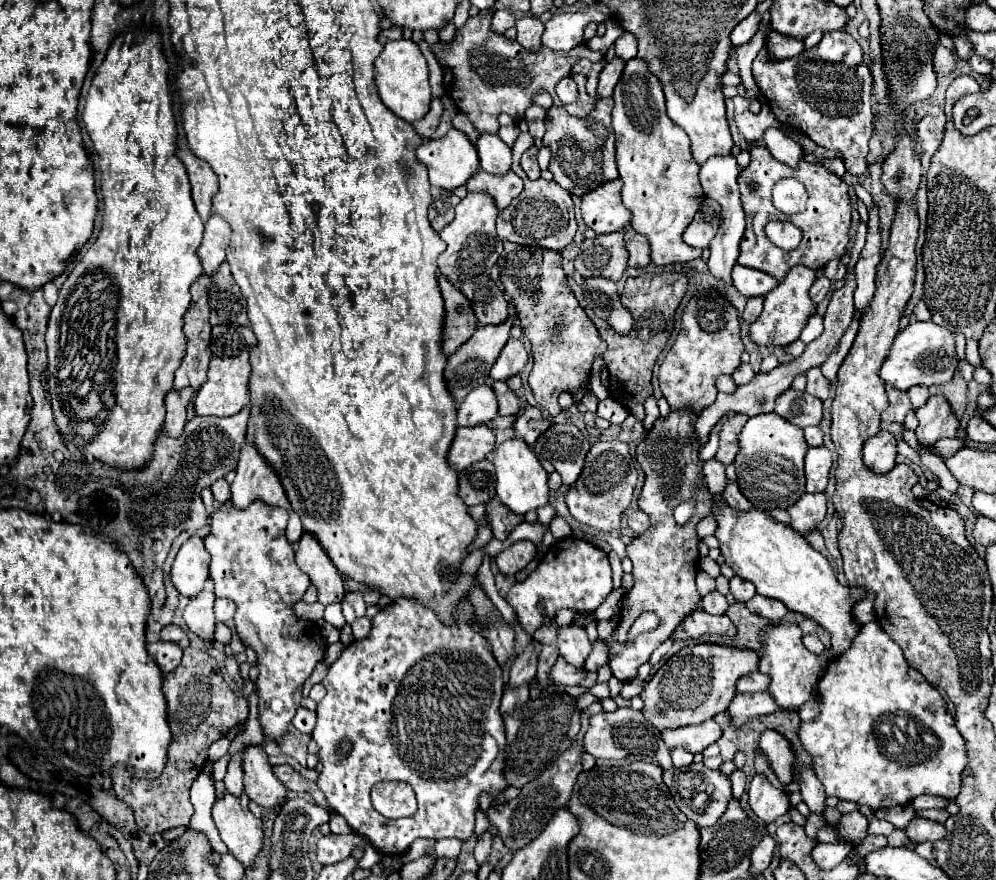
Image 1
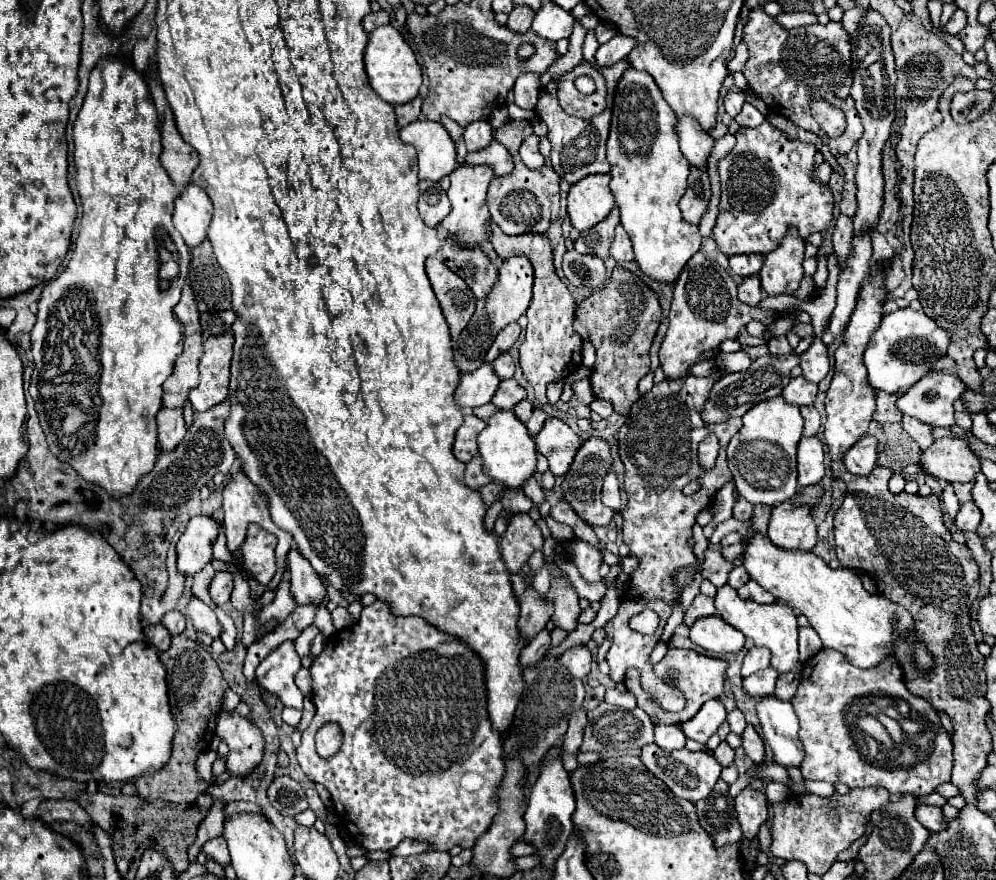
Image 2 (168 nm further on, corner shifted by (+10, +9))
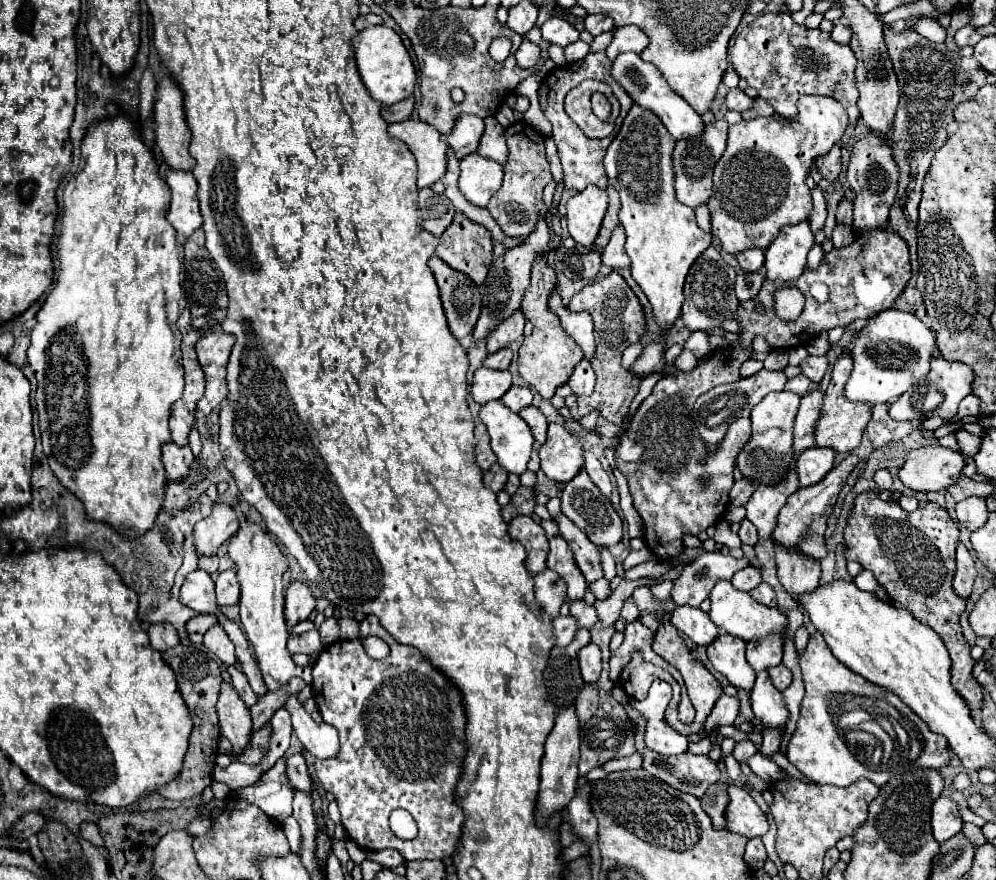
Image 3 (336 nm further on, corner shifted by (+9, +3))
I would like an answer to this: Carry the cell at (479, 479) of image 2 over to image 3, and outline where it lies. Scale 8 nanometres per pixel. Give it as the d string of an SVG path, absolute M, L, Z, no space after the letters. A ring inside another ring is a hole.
M497 463L483 473L483 485L495 493L499 493L499 489L503 489L505 483L507 483L507 473Z

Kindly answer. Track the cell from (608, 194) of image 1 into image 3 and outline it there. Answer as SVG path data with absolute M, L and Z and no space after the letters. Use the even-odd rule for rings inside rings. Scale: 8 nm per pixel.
M587 185L585 191L579 191L575 193L569 201L567 201L567 227L569 227L569 233L571 237L579 243L579 245L591 245L599 233L599 227L601 227L601 221L607 213L607 193L605 189L597 187L597 185Z

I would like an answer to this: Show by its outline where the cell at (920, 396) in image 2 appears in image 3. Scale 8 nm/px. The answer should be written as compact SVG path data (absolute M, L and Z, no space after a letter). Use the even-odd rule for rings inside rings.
M933 357L931 371L927 373L925 381L917 383L909 393L903 393L889 409L889 415L897 421L923 421L929 417L941 417L947 425L957 415L957 405L963 397L971 393L971 381L973 373L967 365L961 363L949 363L943 357Z

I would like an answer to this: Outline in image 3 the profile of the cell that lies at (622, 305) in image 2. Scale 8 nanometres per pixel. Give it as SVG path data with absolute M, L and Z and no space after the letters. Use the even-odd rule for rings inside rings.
M611 271L609 275L589 283L585 289L581 289L571 299L567 309L577 311L577 313L587 311L595 321L597 353L591 359L591 365L595 369L597 383L595 383L595 391L589 397L585 397L583 401L577 401L579 415L587 415L595 409L605 419L609 419L611 423L621 427L627 413L629 413L629 405L639 391L639 383L641 383L641 377L635 377L629 369L625 369L621 365L621 355L629 345L639 343L647 335L645 311L637 299L637 295L631 291L631 287L625 283L625 279L617 271Z

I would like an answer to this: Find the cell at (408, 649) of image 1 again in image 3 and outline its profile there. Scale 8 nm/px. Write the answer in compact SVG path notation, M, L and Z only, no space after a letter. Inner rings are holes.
M367 615L363 621L361 621L361 635L357 639L351 639L351 641L337 641L329 647L325 647L319 657L315 659L313 663L313 699L317 701L317 709L319 713L323 715L323 721L333 725L337 731L339 731L339 741L341 741L341 749L335 757L331 759L317 759L315 757L315 763L313 763L313 779L317 785L321 785L327 793L333 793L337 803L339 803L339 811L341 811L341 823L347 831L347 837L351 841L355 841L363 851L379 851L379 849L397 849L405 861L413 861L413 859L447 859L451 857L455 851L457 851L457 845L459 845L459 839L463 835L463 827L465 827L465 813L463 809L457 805L455 801L455 791L457 791L457 785L461 781L461 775L463 775L463 759L465 759L465 753L467 753L467 741L465 741L465 727L467 727L467 713L465 713L465 703L463 703L463 693L461 689L445 675L441 673L437 667L431 665L429 657L425 657L421 651L417 651L415 647L411 645L403 645L403 643L397 643L381 625L379 625L379 619L375 615ZM365 637L383 637L383 641L391 647L391 653L387 659L381 659L381 661L375 661L371 659L365 649L363 649L363 639ZM393 809L407 809L417 827L419 827L419 833L413 841L403 841L399 839L391 829L389 829L389 815Z

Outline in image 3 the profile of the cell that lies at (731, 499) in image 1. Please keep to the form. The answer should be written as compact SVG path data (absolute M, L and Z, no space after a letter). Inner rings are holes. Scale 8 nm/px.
M743 519L743 521L741 521L739 537L741 537L741 541L747 543L747 545L755 545L755 543L757 543L757 529L751 525L749 519Z

